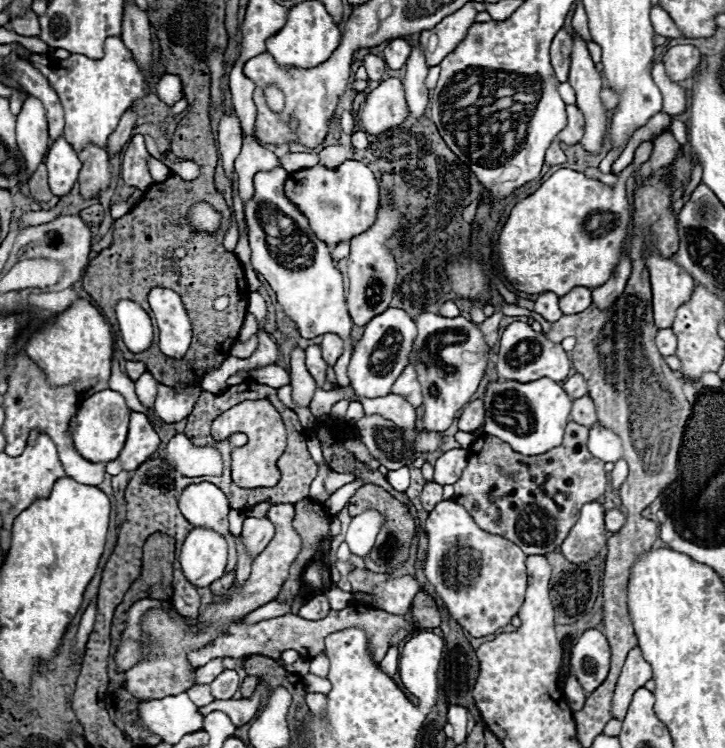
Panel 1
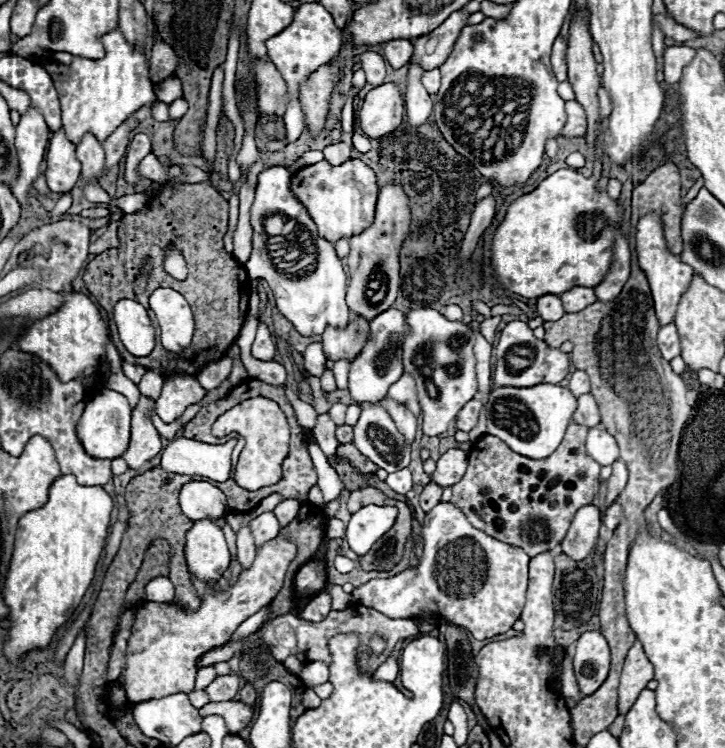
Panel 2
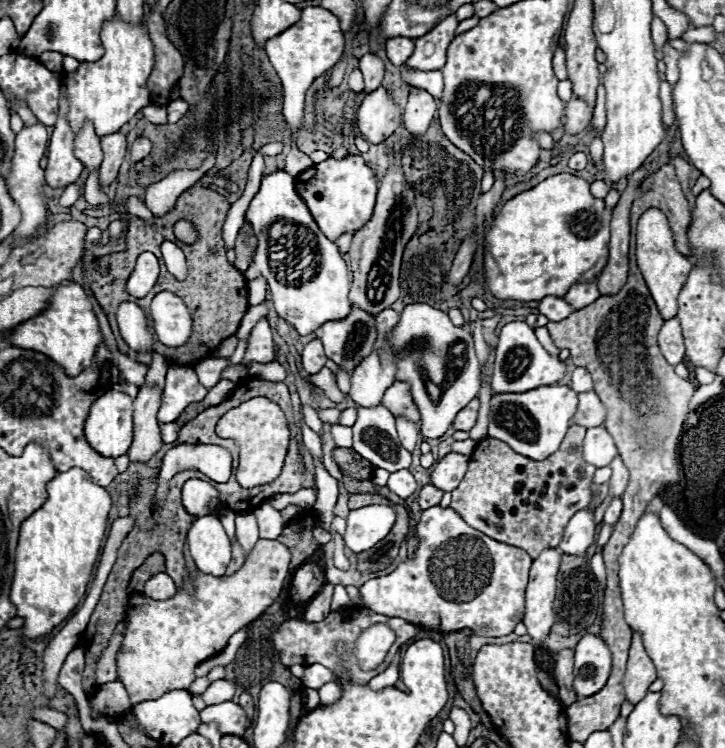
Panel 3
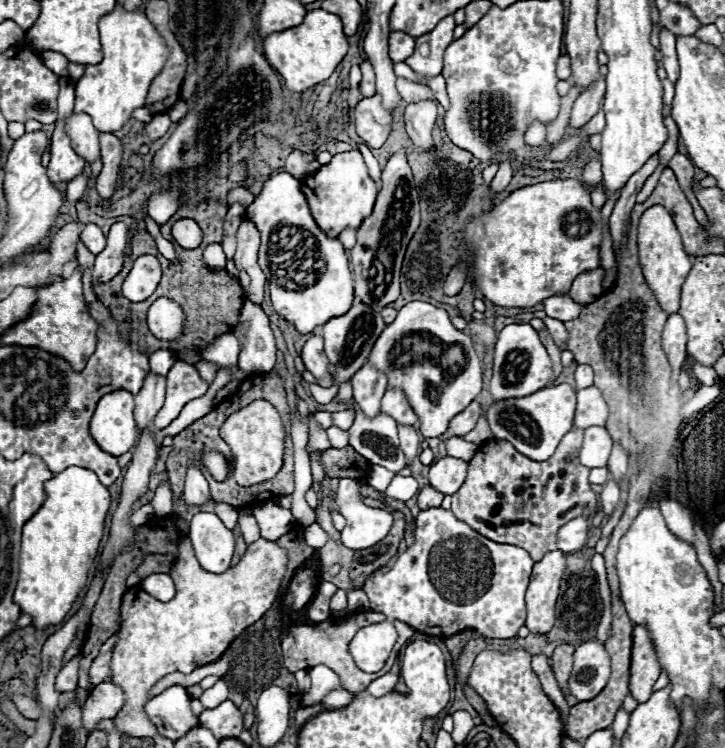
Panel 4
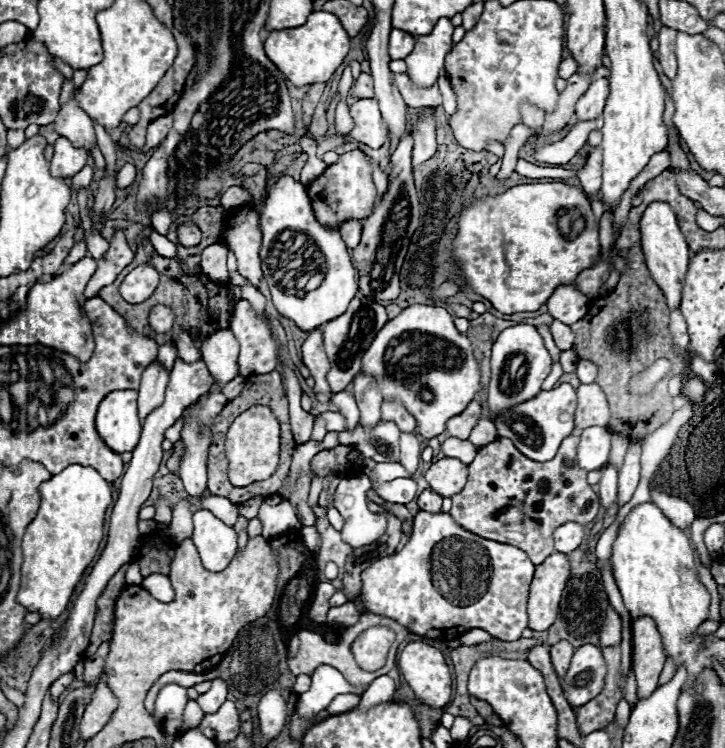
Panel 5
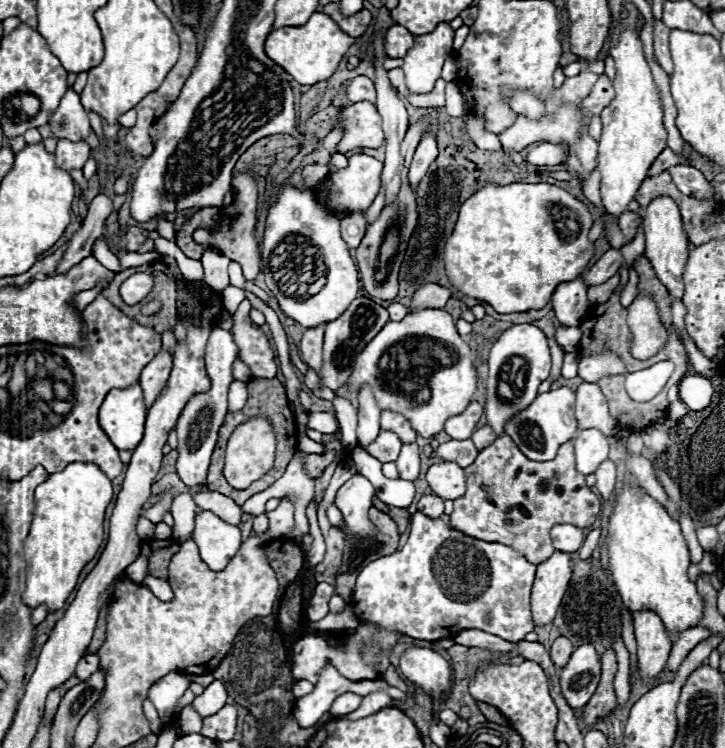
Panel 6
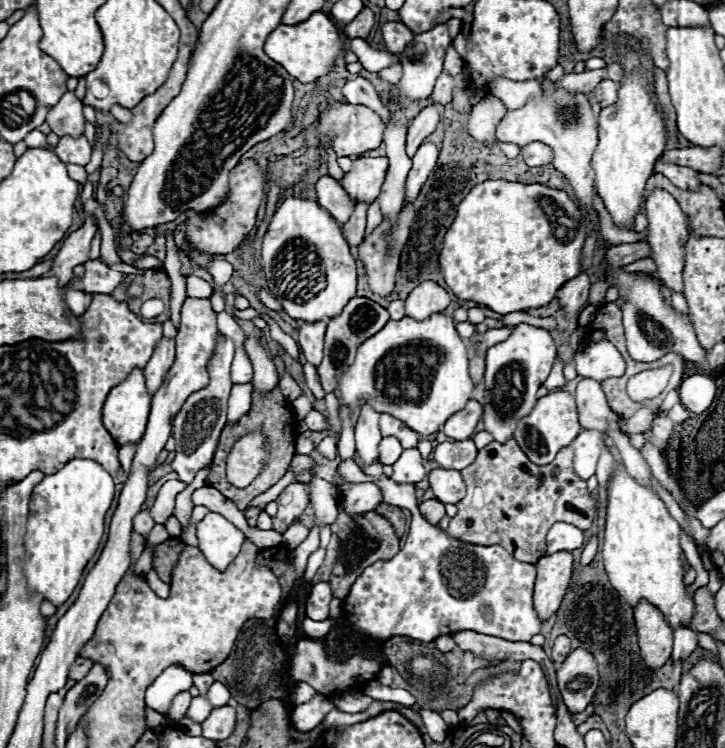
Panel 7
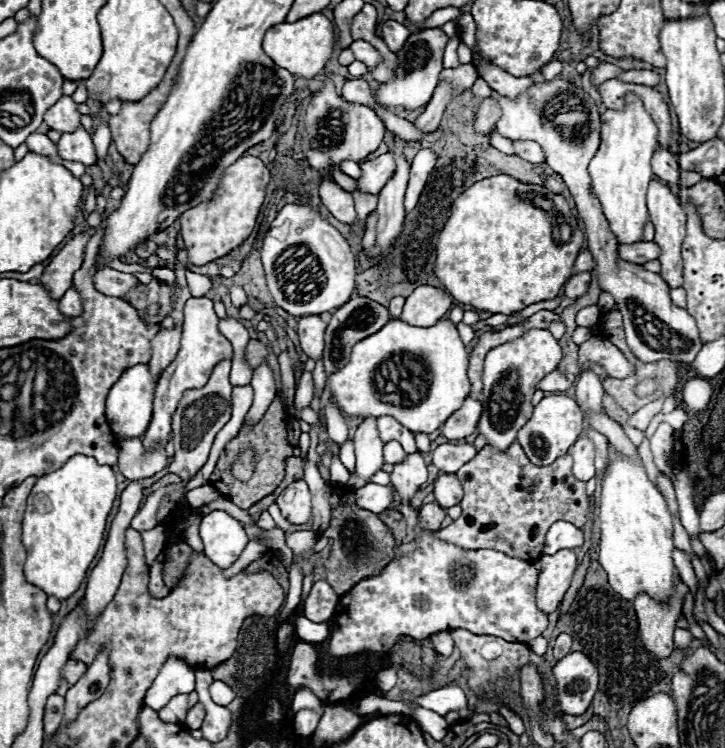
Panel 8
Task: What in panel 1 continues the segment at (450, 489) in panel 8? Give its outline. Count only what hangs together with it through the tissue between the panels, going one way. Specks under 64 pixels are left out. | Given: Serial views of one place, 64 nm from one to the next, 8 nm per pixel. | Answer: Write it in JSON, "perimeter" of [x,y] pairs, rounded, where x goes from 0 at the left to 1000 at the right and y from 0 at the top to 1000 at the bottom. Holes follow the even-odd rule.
{"perimeter":[[[637,599],[612,604],[599,620],[599,644],[610,650],[632,644],[637,628],[643,626],[643,610],[646,610],[646,602],[637,602]]]}

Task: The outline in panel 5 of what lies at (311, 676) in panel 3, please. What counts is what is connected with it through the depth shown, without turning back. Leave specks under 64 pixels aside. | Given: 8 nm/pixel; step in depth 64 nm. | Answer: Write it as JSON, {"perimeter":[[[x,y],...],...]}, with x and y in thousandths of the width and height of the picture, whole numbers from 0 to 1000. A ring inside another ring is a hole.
{"perimeter":[[[444,888],[436,893],[436,898],[430,904],[428,922],[414,928],[408,952],[414,955],[414,960],[430,963],[433,957],[439,957],[444,949],[452,947],[452,941],[458,939],[461,930],[466,930],[466,928],[494,928],[497,930],[502,922],[505,920],[486,917],[463,893]]]}

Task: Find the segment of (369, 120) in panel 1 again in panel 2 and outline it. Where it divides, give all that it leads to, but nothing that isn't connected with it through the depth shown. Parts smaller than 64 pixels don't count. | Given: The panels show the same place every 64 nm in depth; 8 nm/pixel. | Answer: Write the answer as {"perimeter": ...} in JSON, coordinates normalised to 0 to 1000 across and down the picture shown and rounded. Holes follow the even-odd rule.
{"perimeter":[[[543,110],[513,118],[494,150],[497,171],[508,184],[527,184],[543,176],[554,163],[557,142],[549,115]]]}

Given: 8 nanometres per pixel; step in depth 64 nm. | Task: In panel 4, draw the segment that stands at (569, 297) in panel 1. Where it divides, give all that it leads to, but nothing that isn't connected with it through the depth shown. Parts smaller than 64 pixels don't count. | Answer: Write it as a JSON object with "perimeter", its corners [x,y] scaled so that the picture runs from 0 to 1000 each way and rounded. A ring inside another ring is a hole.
{"perimeter":[[[822,358],[822,361],[811,361],[811,364],[803,364],[789,385],[786,385],[786,396],[800,404],[800,406],[814,406],[819,401],[825,401],[825,396],[830,396],[830,374],[833,374],[833,358]]]}

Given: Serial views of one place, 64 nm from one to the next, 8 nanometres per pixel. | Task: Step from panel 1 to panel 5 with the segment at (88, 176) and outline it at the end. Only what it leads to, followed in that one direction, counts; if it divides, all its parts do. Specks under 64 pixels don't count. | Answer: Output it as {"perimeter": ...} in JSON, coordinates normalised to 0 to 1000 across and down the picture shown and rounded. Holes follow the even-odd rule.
{"perimeter":[[[97,131],[83,150],[77,152],[77,160],[72,163],[74,174],[80,182],[94,184],[105,198],[119,198],[124,201],[127,193],[132,190],[130,171],[124,155],[105,139],[102,131]]]}

